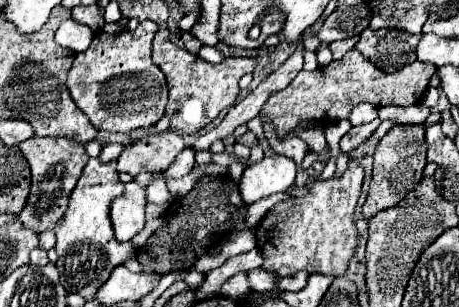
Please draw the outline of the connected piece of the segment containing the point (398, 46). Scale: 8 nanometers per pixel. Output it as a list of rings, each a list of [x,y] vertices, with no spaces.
[[[364,29],[360,41],[354,49],[358,49],[364,59],[376,65],[384,73],[394,73],[404,65],[416,61],[416,45],[422,35],[402,33],[400,29]]]

